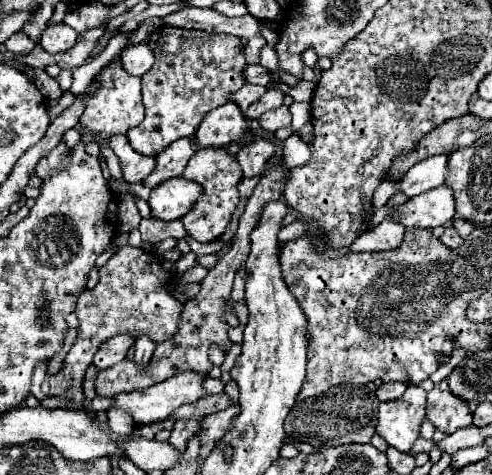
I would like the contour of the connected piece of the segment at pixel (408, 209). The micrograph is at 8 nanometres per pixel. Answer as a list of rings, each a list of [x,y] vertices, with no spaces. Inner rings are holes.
[[[439,185],[417,197],[411,197],[407,203],[397,205],[393,213],[399,213],[399,221],[405,227],[439,227],[455,219],[455,199],[449,185]]]

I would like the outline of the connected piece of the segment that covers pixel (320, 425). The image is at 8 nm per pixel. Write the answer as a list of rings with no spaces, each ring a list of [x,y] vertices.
[[[339,385],[329,389],[327,393],[305,399],[303,403],[295,405],[287,419],[285,419],[285,433],[297,441],[305,441],[311,445],[327,443],[327,445],[345,445],[345,443],[369,443],[375,435],[375,423],[377,423],[377,407],[379,399],[375,393],[367,387],[351,387],[351,385]]]

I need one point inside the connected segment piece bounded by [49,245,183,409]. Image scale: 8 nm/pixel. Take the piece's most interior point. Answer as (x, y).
(133, 296)

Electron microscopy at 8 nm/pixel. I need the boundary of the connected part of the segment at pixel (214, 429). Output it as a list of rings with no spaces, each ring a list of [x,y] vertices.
[[[233,404],[225,410],[209,415],[203,421],[203,425],[199,429],[199,435],[201,435],[201,451],[199,451],[199,455],[201,455],[201,459],[205,459],[209,455],[213,443],[217,439],[221,439],[223,433],[229,430],[228,427],[232,426],[232,420],[239,414],[239,411],[239,405]]]

